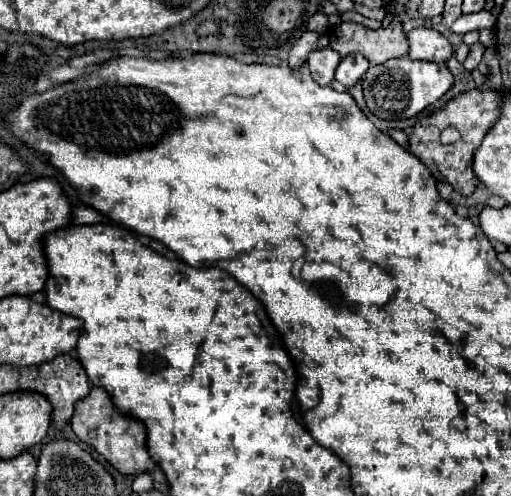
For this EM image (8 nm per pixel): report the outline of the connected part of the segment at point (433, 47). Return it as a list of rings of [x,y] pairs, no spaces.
[[[416,28],[408,32],[410,42],[410,58],[412,60],[428,60],[436,64],[444,64],[454,56],[454,48],[446,36],[432,28]]]

